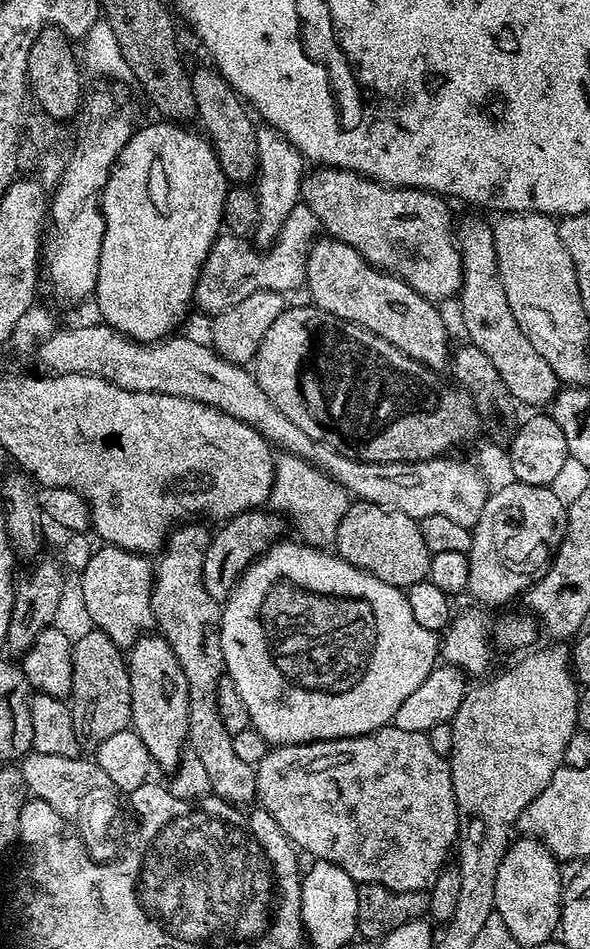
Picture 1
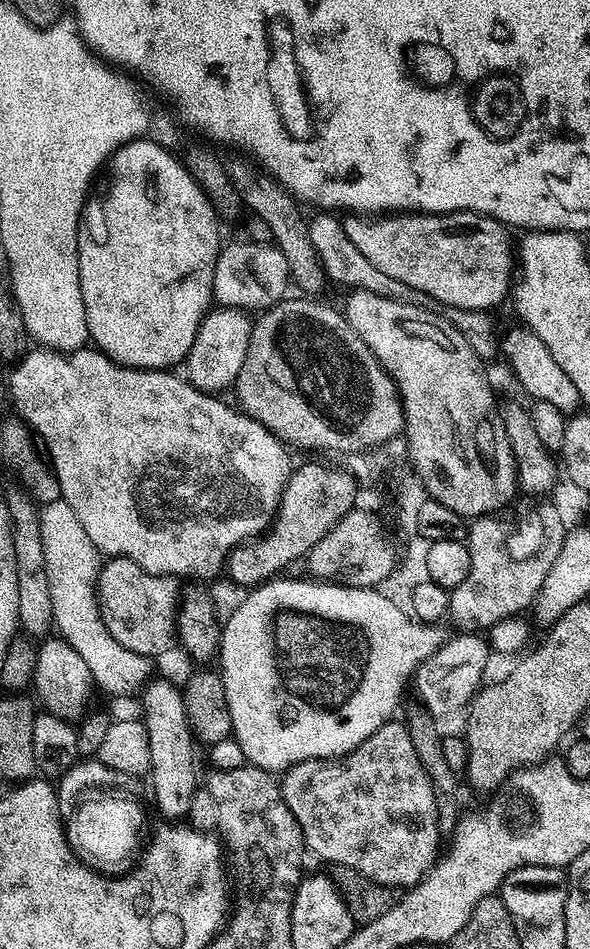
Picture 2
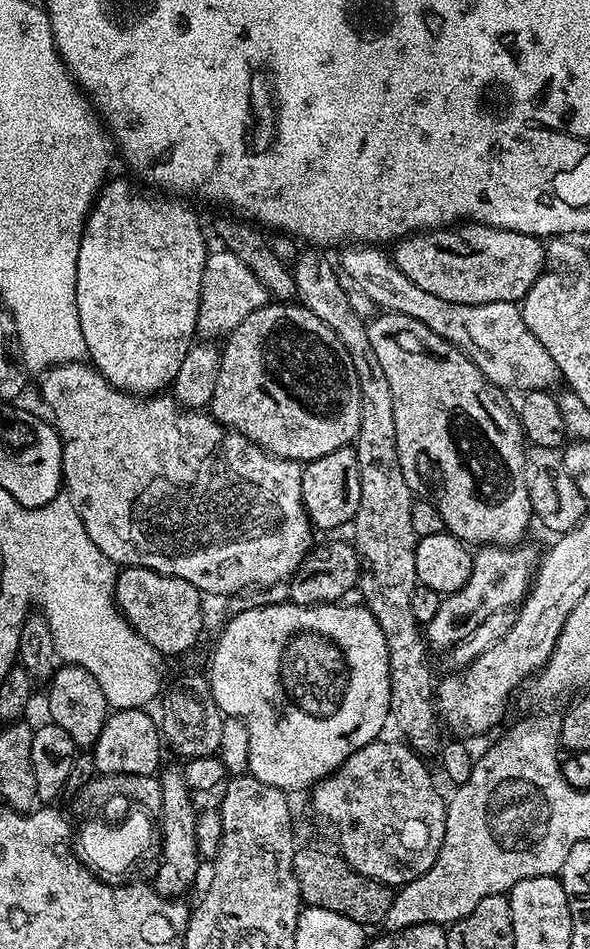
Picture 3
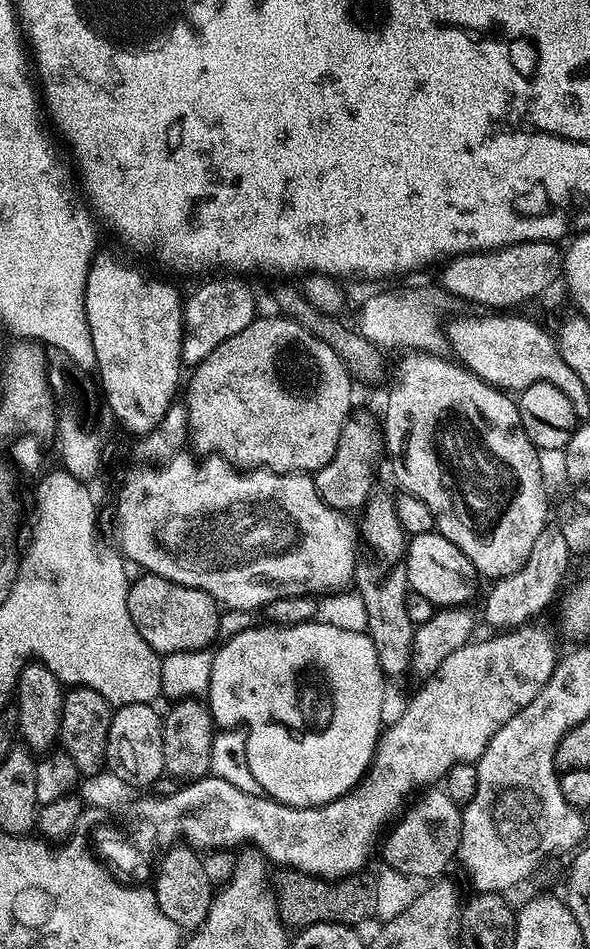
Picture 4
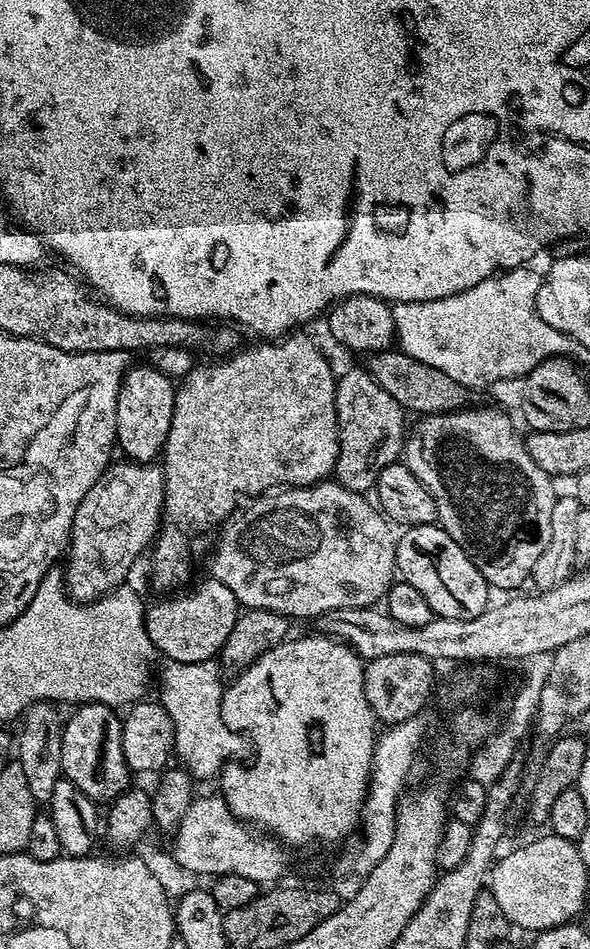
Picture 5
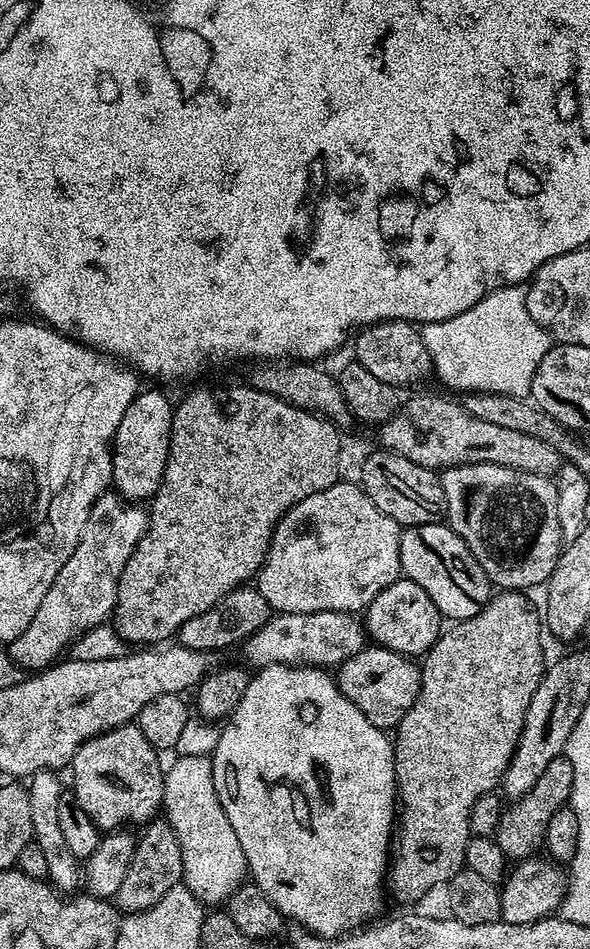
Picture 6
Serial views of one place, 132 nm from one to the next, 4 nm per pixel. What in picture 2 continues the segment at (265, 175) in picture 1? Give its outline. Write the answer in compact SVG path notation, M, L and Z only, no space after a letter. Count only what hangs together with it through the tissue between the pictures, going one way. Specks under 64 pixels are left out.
M269 242L267 244L225 243L214 266L214 286L212 294L217 305L225 308L242 308L245 310L267 310L285 299L284 292L290 285L290 273L286 254Z

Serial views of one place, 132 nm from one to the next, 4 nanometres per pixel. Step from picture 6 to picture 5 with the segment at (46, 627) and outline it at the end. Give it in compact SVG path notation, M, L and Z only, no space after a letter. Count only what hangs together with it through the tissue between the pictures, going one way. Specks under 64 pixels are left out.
M123 462L124 464L109 463L108 469L102 474L102 478L98 478L98 482L94 482L94 486L90 486L90 494L86 494L86 498L82 498L82 506L78 506L78 514L74 514L74 526L72 527L72 539L68 545L66 553L66 561L68 565L63 565L64 586L68 589L69 596L73 600L87 602L89 600L97 600L102 598L107 592L113 592L115 588L119 588L121 584L129 579L128 571L136 564L136 559L140 555L149 551L150 545L155 541L162 527L162 513L164 510L164 470L159 463L137 464L135 462Z

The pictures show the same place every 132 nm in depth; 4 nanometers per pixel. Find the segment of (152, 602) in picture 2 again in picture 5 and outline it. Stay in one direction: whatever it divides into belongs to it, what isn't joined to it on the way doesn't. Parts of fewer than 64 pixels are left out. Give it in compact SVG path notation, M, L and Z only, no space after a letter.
M205 578L193 592L185 591L176 594L173 600L160 600L157 604L149 603L144 613L146 634L150 634L150 642L163 659L174 662L206 662L219 657L224 643L230 638L230 630L234 630L234 622L240 617L242 606L230 586L222 586L222 582Z

